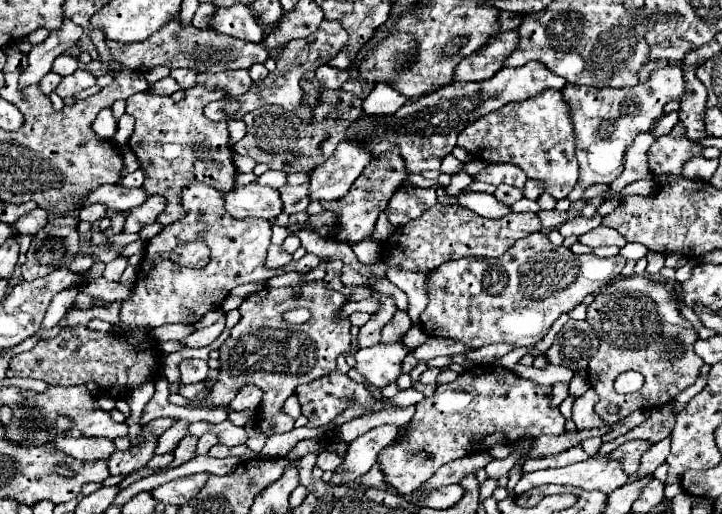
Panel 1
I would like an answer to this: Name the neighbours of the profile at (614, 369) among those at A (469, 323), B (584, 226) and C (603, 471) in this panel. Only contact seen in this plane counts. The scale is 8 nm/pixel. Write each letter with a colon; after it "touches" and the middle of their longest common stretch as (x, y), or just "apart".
A: touches (606, 284)
B: apart
C: apart

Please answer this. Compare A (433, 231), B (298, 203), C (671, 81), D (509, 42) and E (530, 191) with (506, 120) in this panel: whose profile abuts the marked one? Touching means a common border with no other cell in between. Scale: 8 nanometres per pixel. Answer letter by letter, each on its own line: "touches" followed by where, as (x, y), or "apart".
A: apart
B: apart
C: touches (574, 140)
D: apart
E: touches (538, 180)

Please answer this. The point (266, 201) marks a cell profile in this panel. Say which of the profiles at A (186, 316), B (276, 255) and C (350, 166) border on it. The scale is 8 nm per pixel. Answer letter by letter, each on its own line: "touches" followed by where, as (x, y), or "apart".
A: touches (241, 218)
B: apart
C: apart

